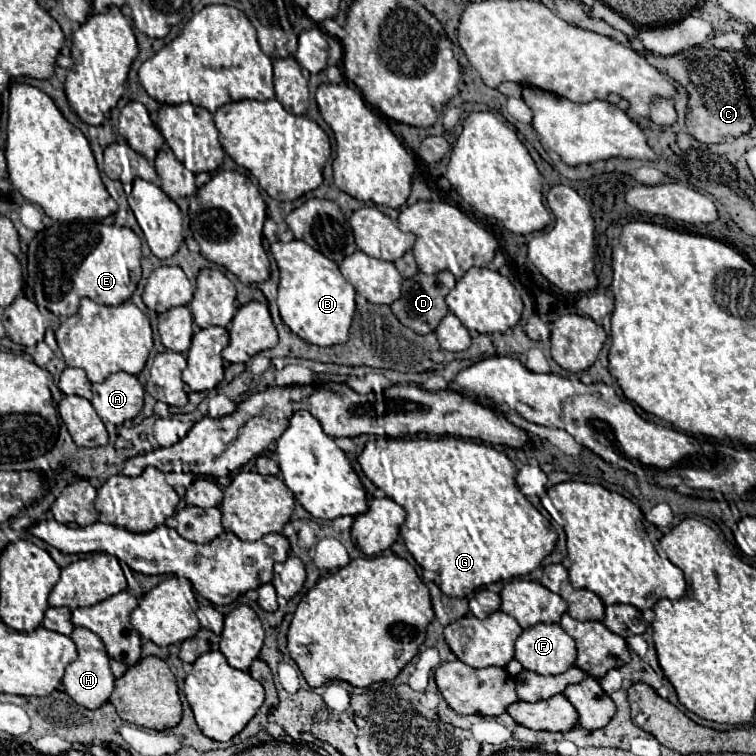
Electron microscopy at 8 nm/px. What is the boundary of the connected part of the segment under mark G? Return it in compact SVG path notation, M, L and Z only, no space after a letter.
M378 436L377 440L367 442L357 462L363 474L407 512L401 526L407 550L423 570L435 572L435 584L451 598L469 598L487 584L529 574L555 548L557 532L517 488L517 468L513 462L493 446L453 436L407 439Z

